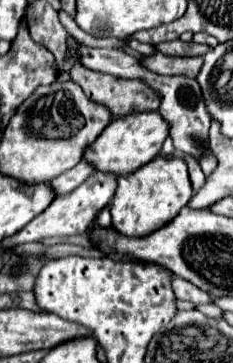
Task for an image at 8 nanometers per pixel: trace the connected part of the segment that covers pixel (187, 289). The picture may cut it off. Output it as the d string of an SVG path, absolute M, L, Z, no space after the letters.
M172 275L172 289L176 291L176 297L178 297L178 299L190 301L190 303L212 303L208 293L204 293L202 289L198 289L196 285L184 281L184 279L178 277L178 275Z

